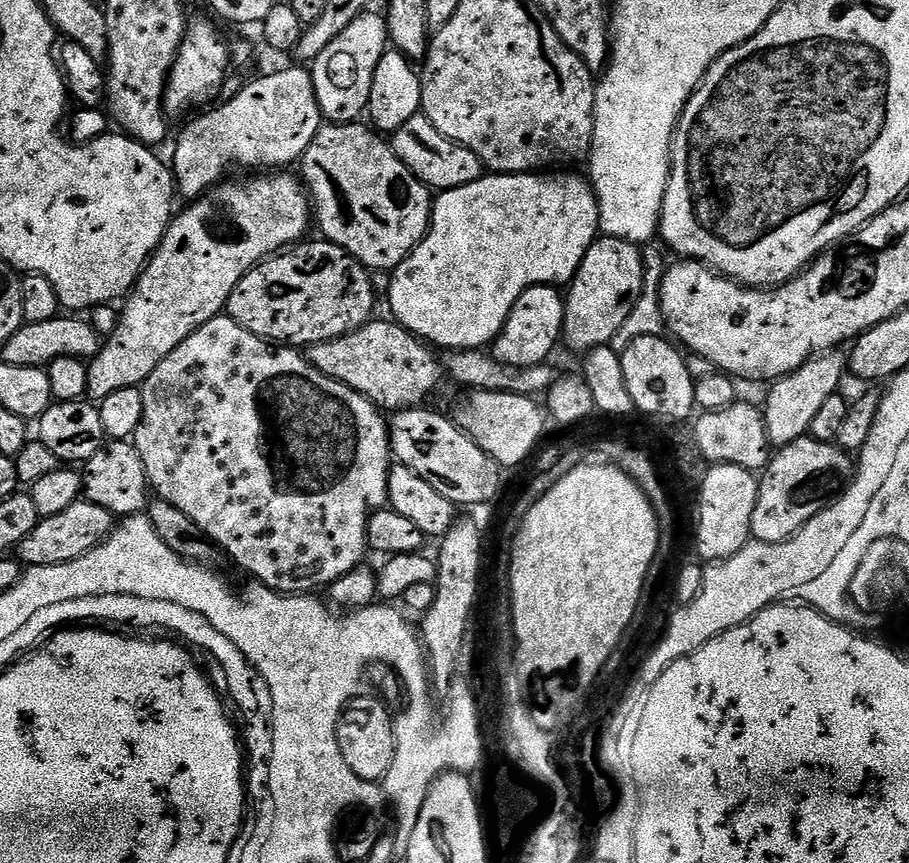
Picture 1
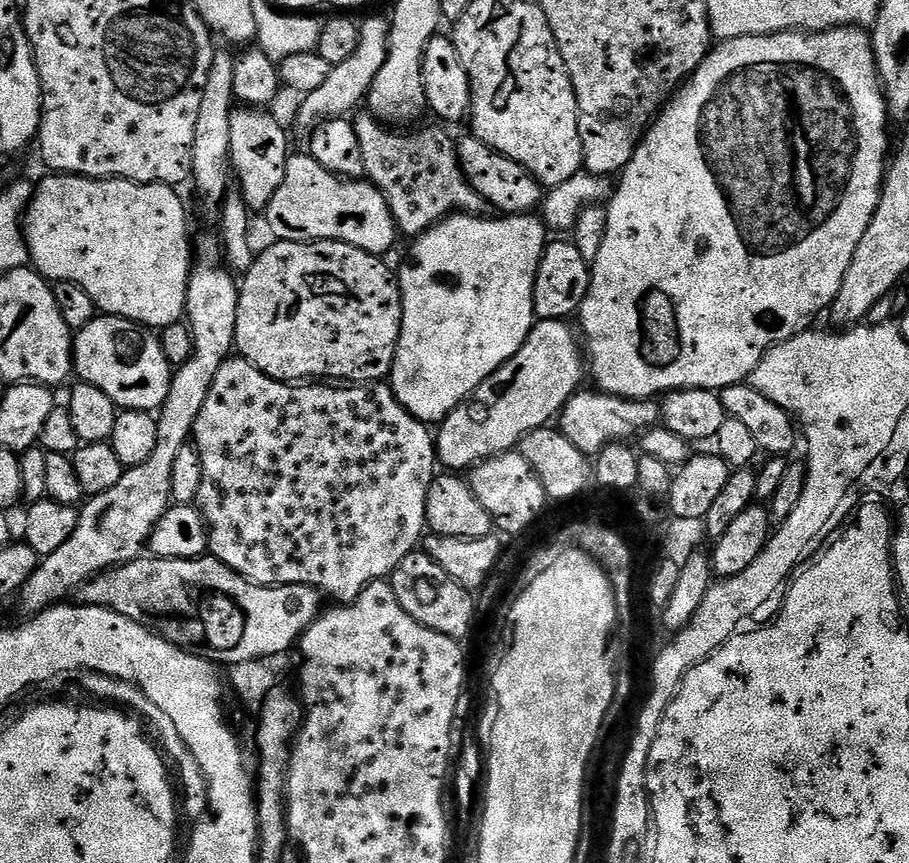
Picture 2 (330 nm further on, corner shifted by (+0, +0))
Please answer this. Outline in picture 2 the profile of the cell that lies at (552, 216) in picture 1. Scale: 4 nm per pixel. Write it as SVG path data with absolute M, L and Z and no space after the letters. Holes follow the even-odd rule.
M453 214L438 221L433 228L426 230L411 241L412 249L409 250L404 265L398 268L400 297L404 303L404 309L402 310L402 326L396 347L396 357L390 373L390 387L392 393L396 395L398 403L411 416L429 426L436 426L443 422L467 396L472 394L474 389L482 386L482 382L486 382L486 378L490 378L490 374L494 374L506 361L514 358L514 354L518 354L518 350L522 350L522 346L536 320L534 282L538 274L538 266L544 257L544 250L550 243L549 229L543 219L536 214L525 214L523 216L496 214L493 217L491 220L488 214Z

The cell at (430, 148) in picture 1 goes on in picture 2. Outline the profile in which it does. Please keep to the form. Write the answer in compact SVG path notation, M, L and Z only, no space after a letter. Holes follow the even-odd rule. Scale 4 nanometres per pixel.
M465 134L461 140L457 139L455 145L457 162L468 184L491 207L493 204L497 213L506 216L523 216L535 213L541 207L546 195L545 189L525 168L518 166L518 162L498 154L471 134Z

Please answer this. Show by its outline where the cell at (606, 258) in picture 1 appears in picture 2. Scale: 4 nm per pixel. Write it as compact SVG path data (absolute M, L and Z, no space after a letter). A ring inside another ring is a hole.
M542 320L542 321L533 323L532 329L530 330L530 334L528 335L528 337L526 338L526 342L522 346L522 350L518 350L518 354L514 354L514 358L510 358L508 361L506 361L504 365L497 370L497 372L495 372L494 374L490 374L490 378L486 378L486 382L482 382L482 386L478 386L476 389L474 389L474 391L472 391L472 394L470 396L467 396L465 400L462 401L462 403L459 404L459 406L455 408L455 410L453 410L452 413L450 413L445 420L443 420L443 422L439 425L439 428L438 428L438 431L440 431L440 433L437 431L435 433L434 439L436 442L436 459L437 461L439 461L441 465L443 465L443 467L444 467L444 464L446 467L448 467L445 469L464 470L460 468L465 468L465 470L471 470L475 468L476 465L479 464L481 460L489 460L491 456L501 456L501 454L503 454L504 452L511 452L513 451L513 449L517 447L517 445L519 445L521 439L528 435L528 433L533 432L534 430L538 430L539 428L543 428L545 426L551 425L553 421L555 421L557 417L559 417L560 413L563 412L564 410L564 403L566 403L566 401L568 401L571 398L571 396L576 395L578 389L581 387L580 379L582 379L583 376L586 376L586 360L585 360L585 357L582 355L582 348L581 348L581 345L578 343L577 333L574 331L574 328L573 328L574 333L572 333L572 328L570 325L571 323L565 322L563 320Z

